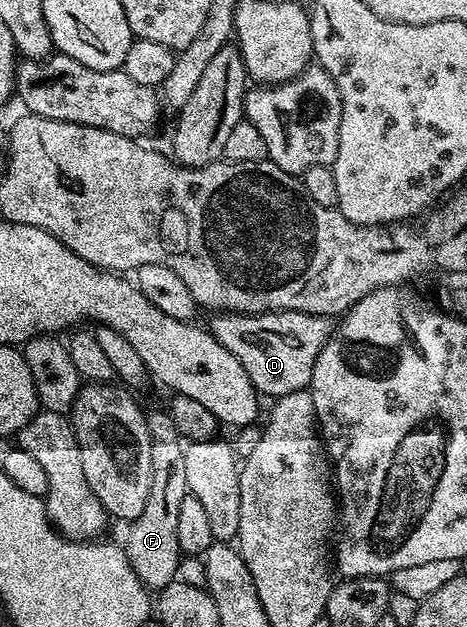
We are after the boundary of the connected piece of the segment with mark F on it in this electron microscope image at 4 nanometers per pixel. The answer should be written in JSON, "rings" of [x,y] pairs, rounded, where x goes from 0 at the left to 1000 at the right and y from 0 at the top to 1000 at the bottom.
{"rings":[[[353,652],[319,656],[313,660],[313,675],[325,708],[325,778],[317,778],[317,797],[308,802],[308,817],[300,817],[300,823],[291,823],[272,837],[278,841],[270,845],[266,876],[291,919],[310,931],[315,941],[336,944],[351,939],[360,930],[375,927],[381,919],[385,879],[377,861],[377,829],[385,823],[385,802],[394,799],[405,775],[398,767],[400,754],[394,753],[398,711],[394,703],[390,705],[392,687],[373,681],[373,671]]]}

